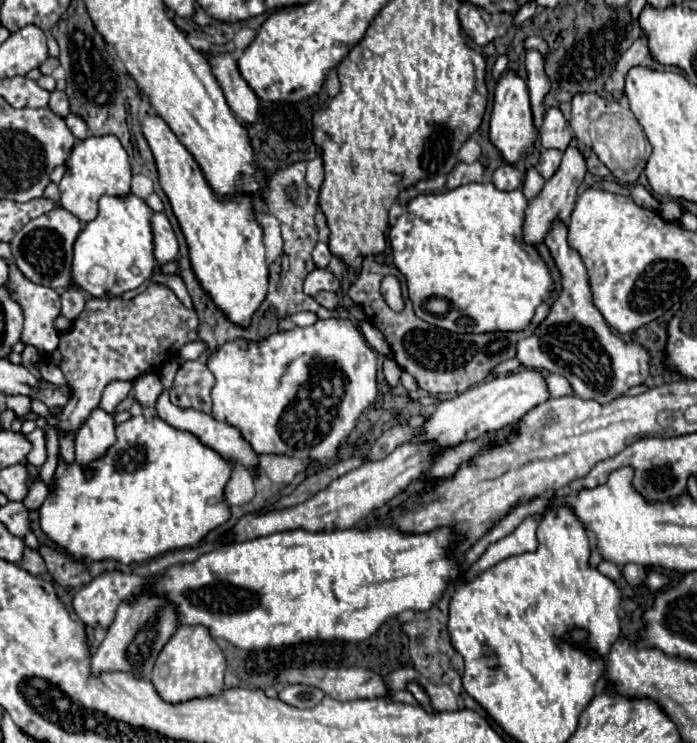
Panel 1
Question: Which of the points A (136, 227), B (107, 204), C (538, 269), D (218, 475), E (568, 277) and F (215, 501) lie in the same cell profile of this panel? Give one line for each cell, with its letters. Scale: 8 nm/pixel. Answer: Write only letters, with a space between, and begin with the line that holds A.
A B
C
D F
E

